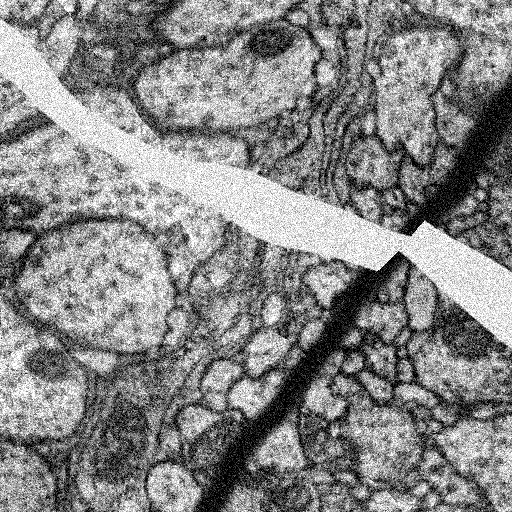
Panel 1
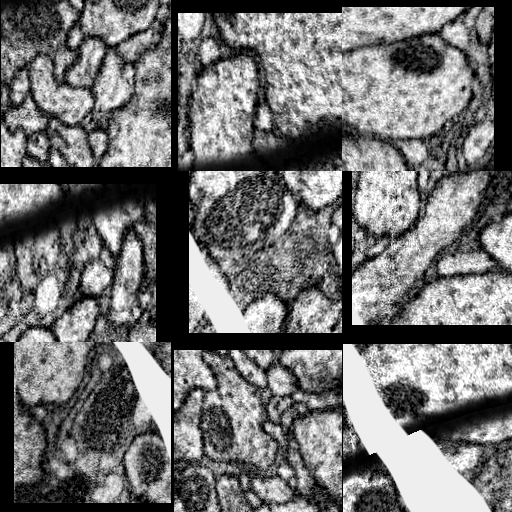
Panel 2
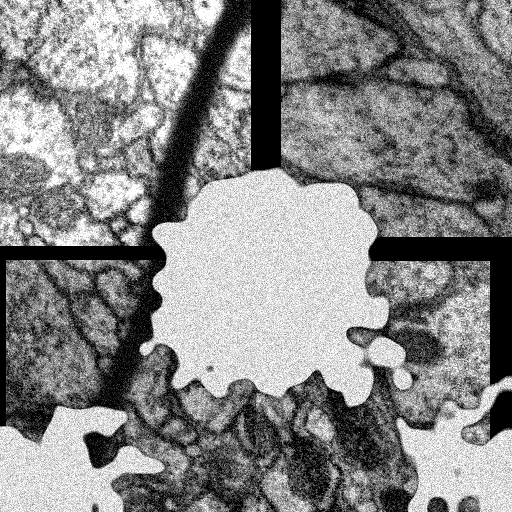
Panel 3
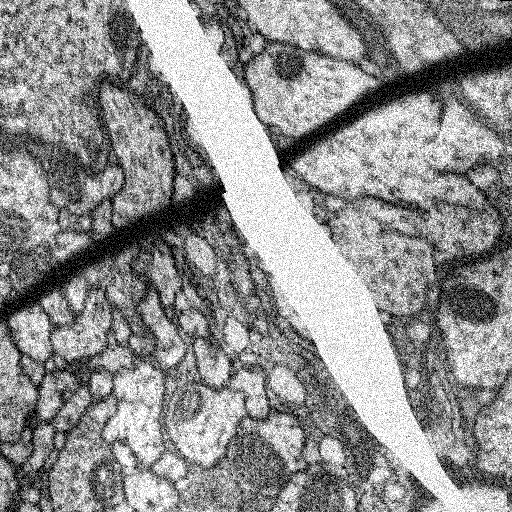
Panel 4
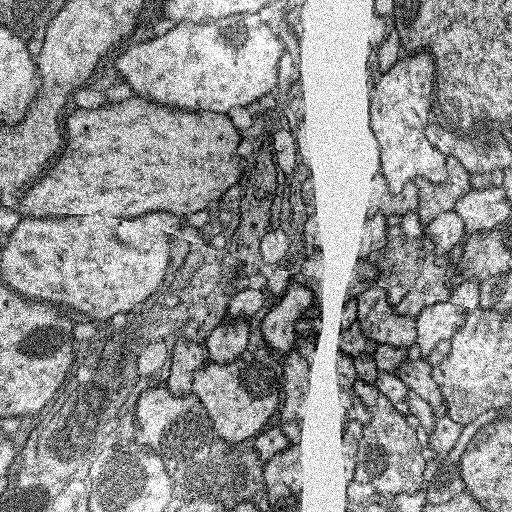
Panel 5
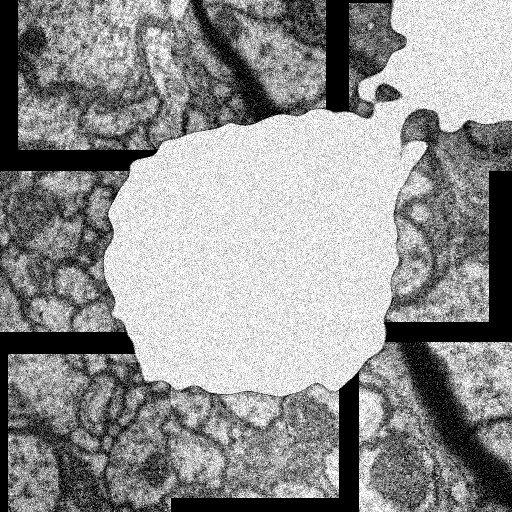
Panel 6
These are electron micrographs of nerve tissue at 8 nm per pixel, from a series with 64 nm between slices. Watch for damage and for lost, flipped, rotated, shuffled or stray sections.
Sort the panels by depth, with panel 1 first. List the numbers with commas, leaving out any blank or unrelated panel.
1, 2, 3, 4, 5, 6

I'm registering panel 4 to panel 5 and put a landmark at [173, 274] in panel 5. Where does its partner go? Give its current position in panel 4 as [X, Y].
[260, 298]

